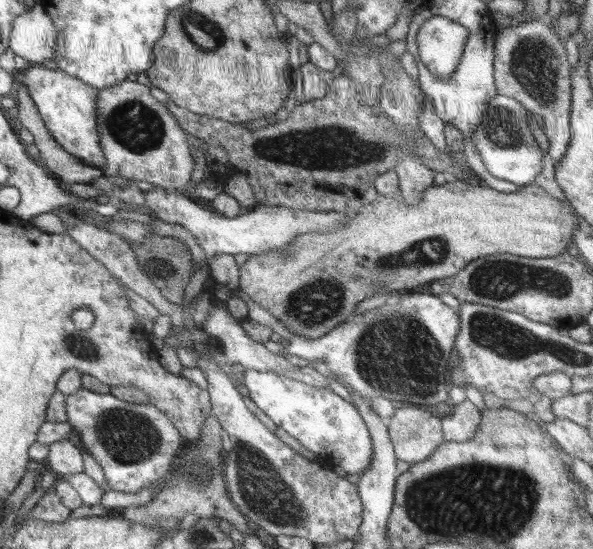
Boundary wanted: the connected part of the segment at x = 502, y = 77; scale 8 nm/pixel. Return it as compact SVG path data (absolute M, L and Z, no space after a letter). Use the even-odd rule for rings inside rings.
M533 19L518 25L509 24L507 28L497 33L494 42L494 82L497 93L517 99L541 120L541 126L548 136L547 152L554 164L563 160L570 143L571 70L564 43L551 31L549 26L545 26L543 20Z

